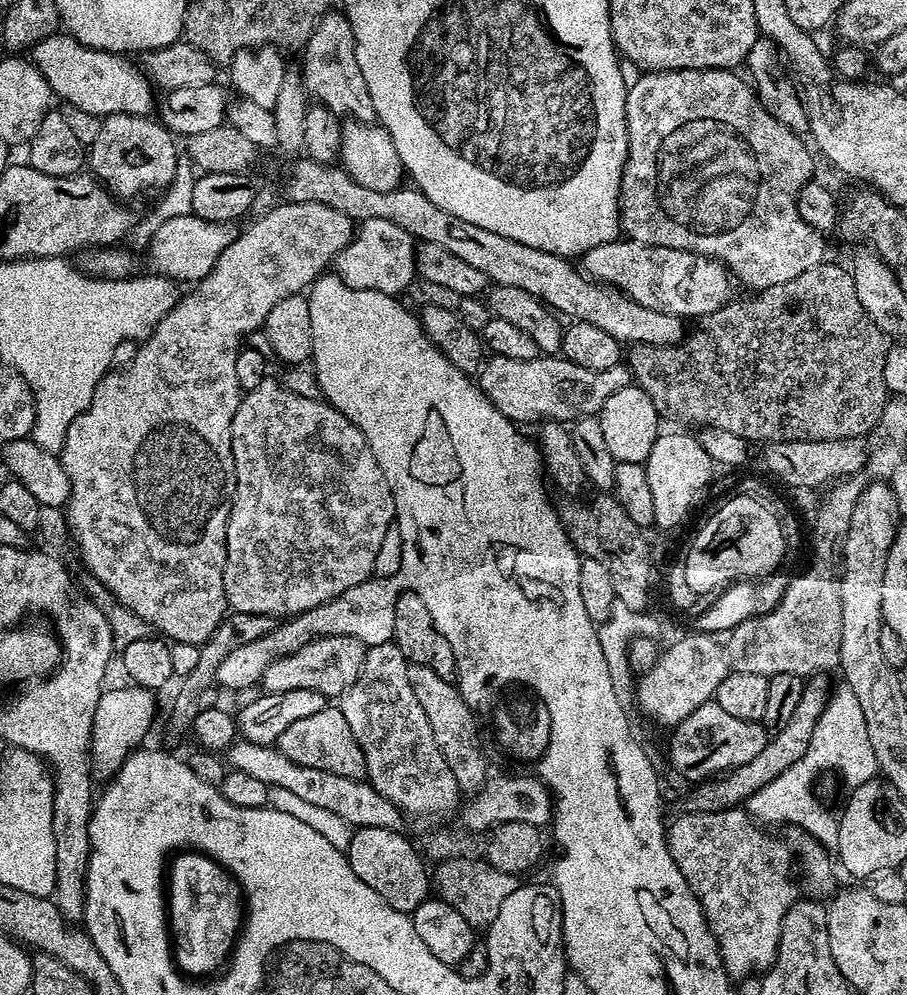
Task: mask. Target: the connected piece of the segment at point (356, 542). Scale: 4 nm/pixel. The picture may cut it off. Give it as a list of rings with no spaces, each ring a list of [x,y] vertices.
[[[266,378],[262,382],[258,382],[258,386],[254,386],[254,390],[244,392],[240,397],[238,410],[234,414],[234,422],[232,423],[232,453],[234,454],[236,485],[234,486],[234,502],[232,503],[230,518],[228,519],[228,529],[226,530],[226,570],[224,571],[224,589],[226,590],[226,598],[228,599],[228,606],[231,611],[258,614],[259,616],[291,618],[300,612],[310,610],[312,607],[316,607],[319,604],[334,599],[335,596],[342,594],[344,590],[349,590],[352,586],[357,586],[357,584],[373,575],[374,558],[378,558],[378,546],[382,546],[382,538],[386,538],[386,534],[393,531],[394,521],[396,519],[396,507],[394,506],[394,494],[390,494],[390,482],[386,482],[386,478],[382,474],[382,469],[378,467],[378,462],[374,459],[374,453],[371,452],[370,446],[362,434],[362,430],[358,430],[358,426],[354,426],[339,410],[332,407],[331,404],[325,402],[323,399],[315,400],[314,398],[299,397],[298,394],[294,394],[290,389],[285,388],[279,379],[272,379],[273,378]]]

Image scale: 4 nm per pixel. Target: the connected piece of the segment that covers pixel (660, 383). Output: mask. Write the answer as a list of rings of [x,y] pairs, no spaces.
[[[825,262],[810,270],[802,270],[798,278],[773,288],[757,291],[749,300],[733,298],[723,304],[718,310],[699,317],[695,321],[696,332],[689,331],[683,340],[670,346],[650,346],[649,344],[633,344],[627,349],[626,363],[632,371],[633,381],[654,402],[656,411],[661,417],[681,420],[684,424],[697,424],[700,430],[717,428],[730,430],[730,434],[738,434],[744,440],[755,442],[779,442],[782,440],[824,440],[848,439],[855,436],[869,435],[871,428],[875,429],[880,423],[880,416],[888,405],[890,393],[886,386],[886,378],[882,378],[882,370],[886,370],[886,354],[890,347],[886,336],[870,318],[870,314],[858,302],[858,293],[852,272],[840,264]]]

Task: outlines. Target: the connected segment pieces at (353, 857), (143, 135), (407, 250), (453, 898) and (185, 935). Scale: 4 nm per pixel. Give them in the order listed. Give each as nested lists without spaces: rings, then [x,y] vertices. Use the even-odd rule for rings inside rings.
[[[358,828],[350,838],[346,855],[354,874],[374,890],[394,910],[411,914],[430,896],[430,872],[424,869],[425,857],[403,836],[403,831],[394,828]]]
[[[110,114],[101,119],[98,138],[87,149],[86,164],[91,175],[128,201],[143,192],[159,193],[171,184],[178,157],[175,142],[173,133],[151,115]]]
[[[386,218],[361,220],[358,231],[334,261],[335,275],[346,282],[346,286],[358,290],[378,290],[387,296],[399,297],[407,293],[413,280],[417,279],[417,241],[402,226],[386,222]]]
[[[457,854],[452,856],[451,859],[439,861],[435,868],[434,888],[435,891],[436,888],[440,891],[437,892],[439,899],[445,900],[450,906],[454,906],[454,910],[458,910],[458,914],[462,914],[462,918],[466,918],[466,922],[470,922],[473,929],[476,930],[487,929],[488,925],[494,922],[494,918],[498,918],[498,910],[502,906],[502,902],[518,886],[517,877],[498,870],[484,858],[480,858],[480,860],[467,860],[464,854]]]
[[[184,850],[171,861],[166,872],[166,916],[170,921],[170,943],[174,949],[176,967],[185,977],[208,978],[225,967],[236,946],[236,937],[240,934],[245,915],[246,901],[240,883],[211,856]]]

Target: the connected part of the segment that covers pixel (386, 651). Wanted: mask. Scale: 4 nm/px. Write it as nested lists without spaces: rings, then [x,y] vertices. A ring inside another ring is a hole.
[[[392,640],[367,647],[362,670],[354,686],[341,696],[338,707],[362,749],[370,785],[405,815],[436,824],[455,815],[462,793],[411,689],[408,665]]]

